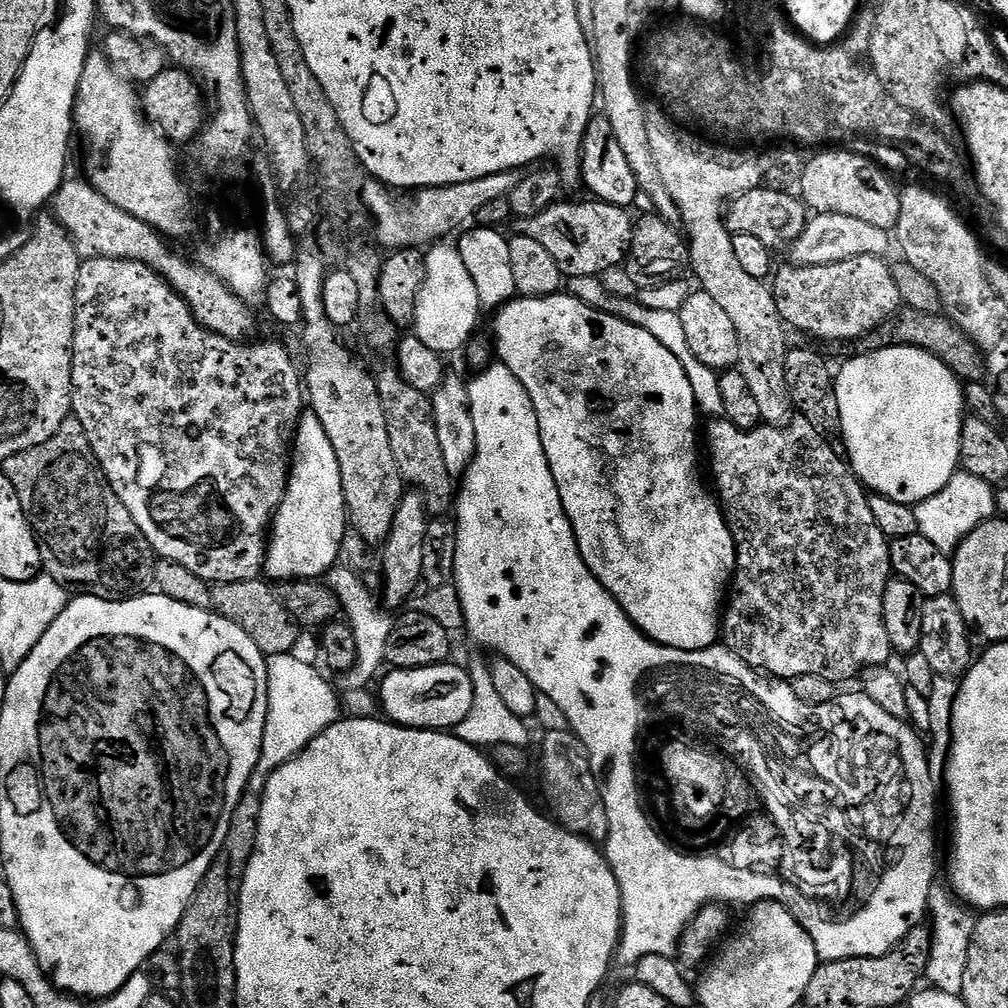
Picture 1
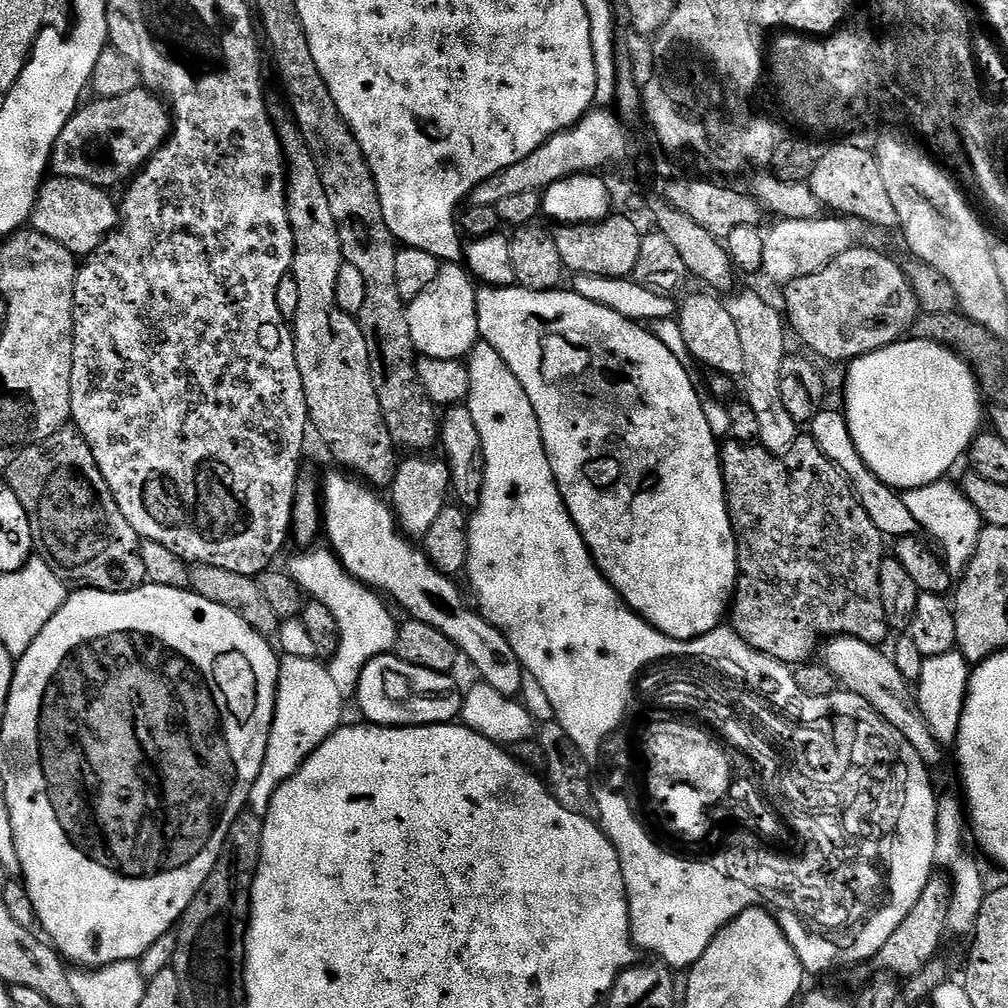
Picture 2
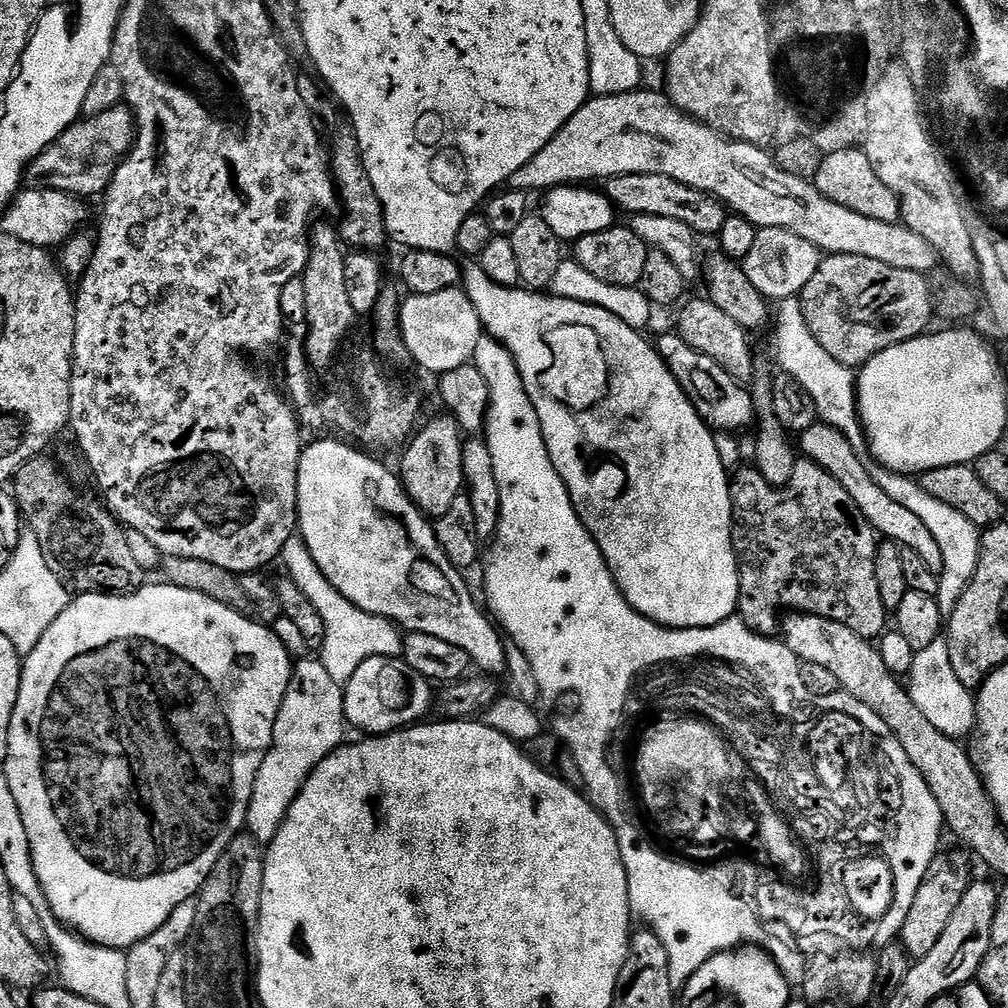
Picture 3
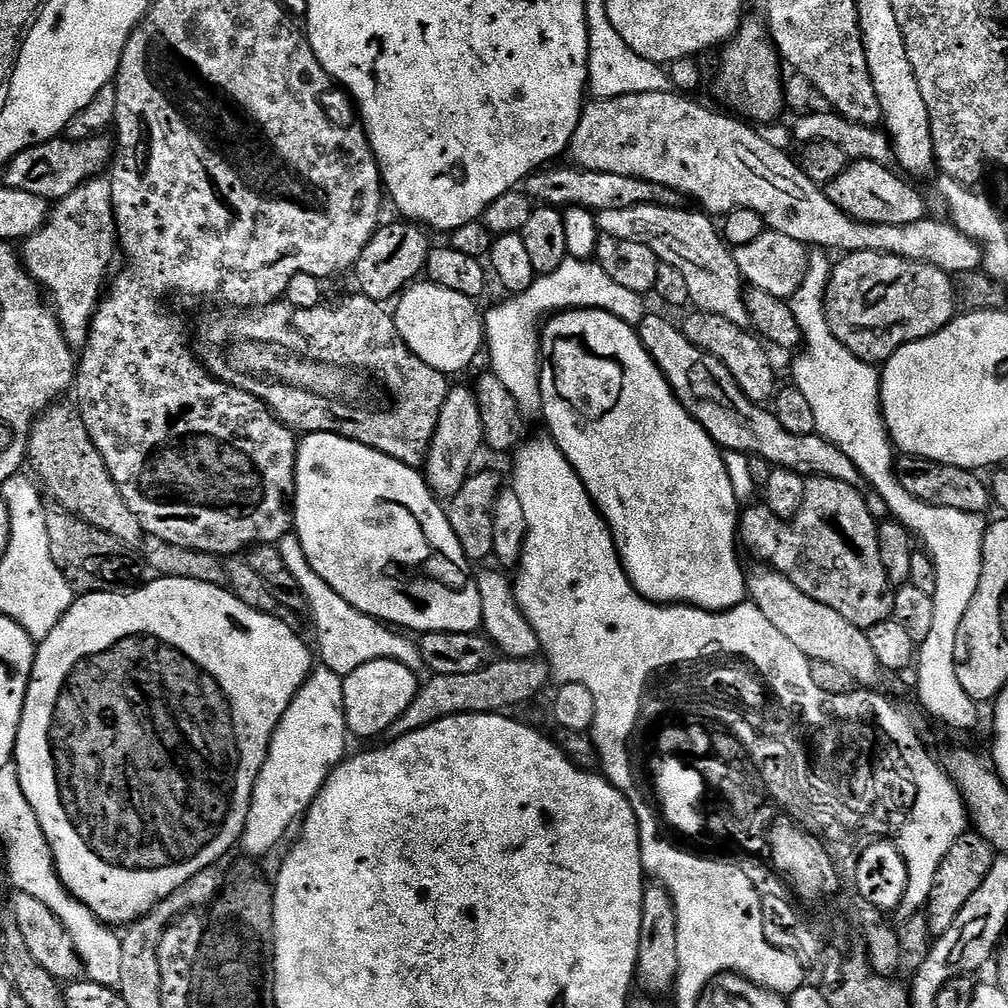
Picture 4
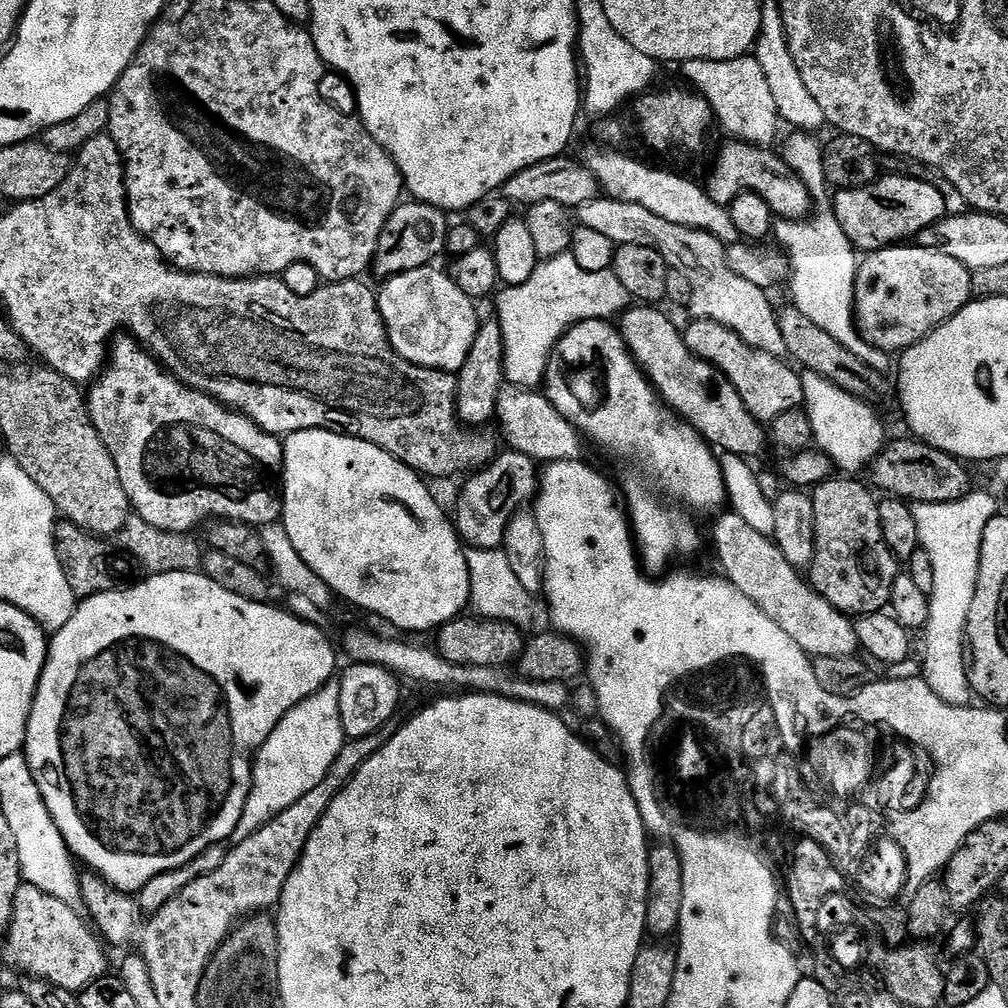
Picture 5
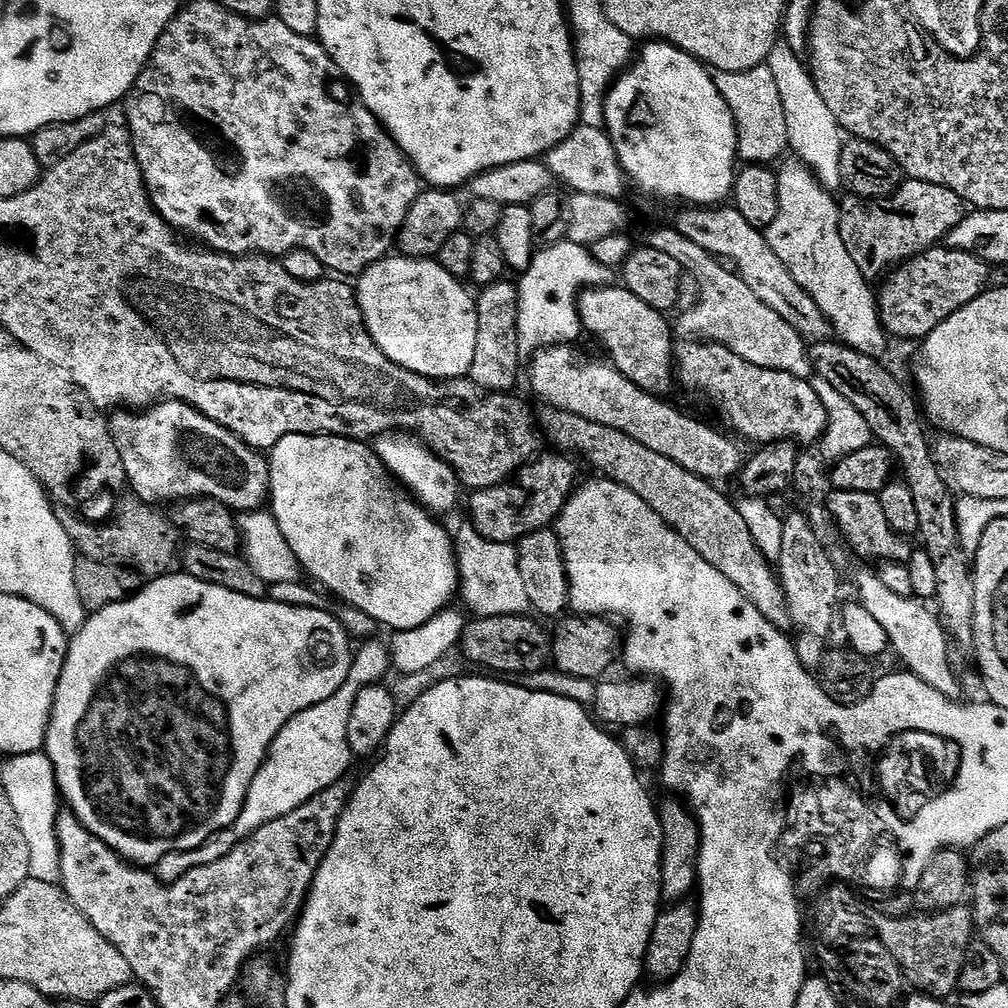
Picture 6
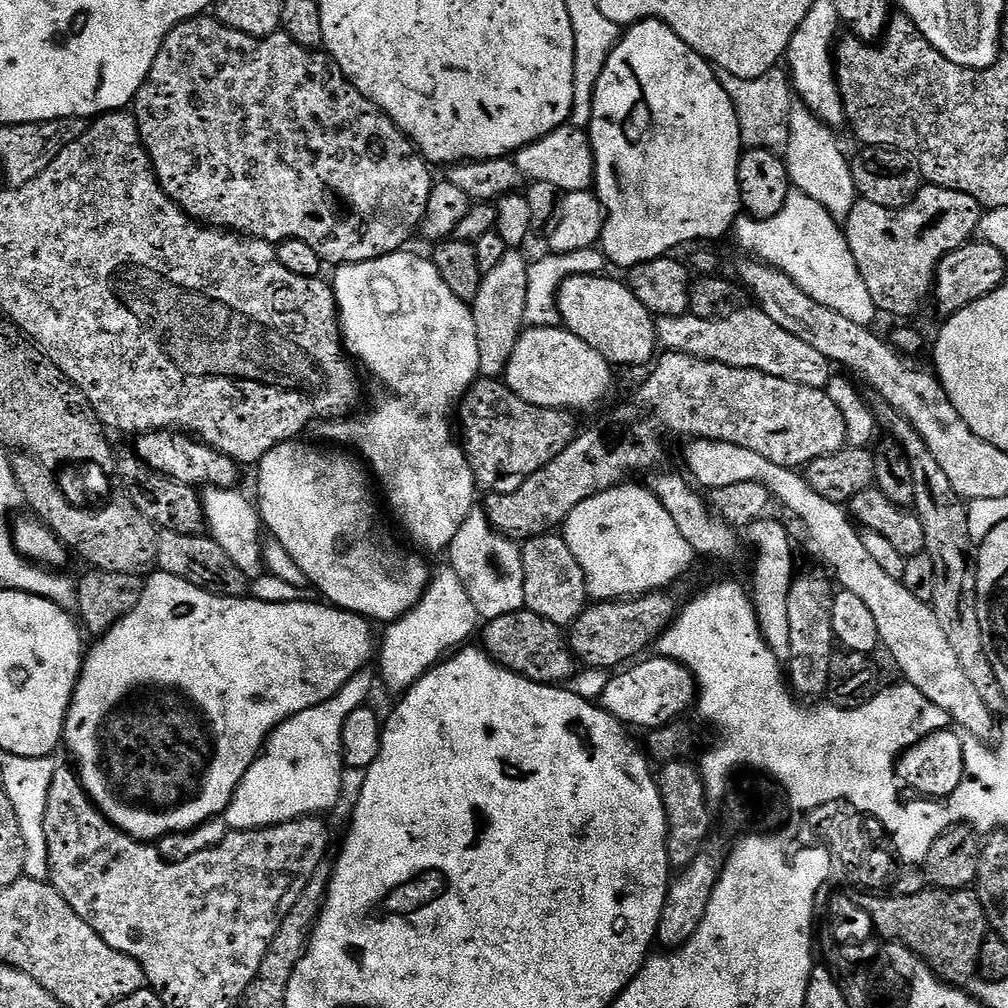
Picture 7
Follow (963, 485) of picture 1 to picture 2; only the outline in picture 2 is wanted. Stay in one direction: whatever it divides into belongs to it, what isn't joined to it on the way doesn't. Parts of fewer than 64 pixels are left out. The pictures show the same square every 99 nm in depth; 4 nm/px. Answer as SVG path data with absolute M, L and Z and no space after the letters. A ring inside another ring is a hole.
M951 479L936 480L933 484L927 484L921 488L909 488L903 493L902 499L906 502L906 510L910 510L910 514L914 514L917 525L921 529L924 528L944 547L942 551L942 559L948 573L953 578L959 577L967 568L970 558L974 554L974 550L978 546L978 538L982 531L982 521L978 510L974 510L974 506L964 497L964 493L960 491L955 483L951 484Z

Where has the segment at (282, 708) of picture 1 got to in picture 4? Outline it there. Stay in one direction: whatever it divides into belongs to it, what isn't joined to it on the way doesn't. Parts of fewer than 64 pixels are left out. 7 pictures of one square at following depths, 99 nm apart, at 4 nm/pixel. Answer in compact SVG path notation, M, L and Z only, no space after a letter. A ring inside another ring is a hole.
M323 666L313 667L308 681L300 687L286 714L280 719L280 725L276 727L268 747L268 757L252 791L252 805L248 811L244 832L238 841L239 847L244 847L246 855L266 855L287 834L288 827L292 823L295 825L298 818L303 817L333 768L345 759L344 747L348 740L350 741L350 733L348 723L344 720L344 681L334 670Z

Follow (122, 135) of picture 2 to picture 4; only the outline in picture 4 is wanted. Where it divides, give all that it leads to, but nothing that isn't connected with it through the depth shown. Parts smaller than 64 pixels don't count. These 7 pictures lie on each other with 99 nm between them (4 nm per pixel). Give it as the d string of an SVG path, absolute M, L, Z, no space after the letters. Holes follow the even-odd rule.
M97 134L85 140L57 138L34 148L22 150L3 169L3 187L14 190L26 190L26 194L38 194L38 198L55 202L66 198L78 186L87 180L97 179L100 172L109 167L114 159L114 144L107 135ZM108 139L108 140L107 140Z

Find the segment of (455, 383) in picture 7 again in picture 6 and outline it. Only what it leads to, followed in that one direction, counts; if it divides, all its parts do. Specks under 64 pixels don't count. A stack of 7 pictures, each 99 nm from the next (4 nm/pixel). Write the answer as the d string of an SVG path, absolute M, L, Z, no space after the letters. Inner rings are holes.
M389 255L377 264L371 264L359 277L356 299L364 315L364 324L370 338L398 366L431 380L459 380L468 376L474 362L474 345L478 338L478 314L473 293L464 289L435 259L414 260L411 256ZM389 434L381 436L374 444L380 461L388 471L424 508L433 514L448 512L460 500L462 485L454 470L444 460L439 460L412 434Z

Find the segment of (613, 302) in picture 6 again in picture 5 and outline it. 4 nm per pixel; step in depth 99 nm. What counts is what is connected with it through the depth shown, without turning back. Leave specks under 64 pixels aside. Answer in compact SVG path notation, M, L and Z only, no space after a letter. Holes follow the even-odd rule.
M632 306L619 317L618 327L626 346L636 359L661 400L679 419L700 433L721 453L753 458L766 448L766 428L746 410L742 394L734 390L730 378L713 364L698 358L686 346L684 333L656 306Z

